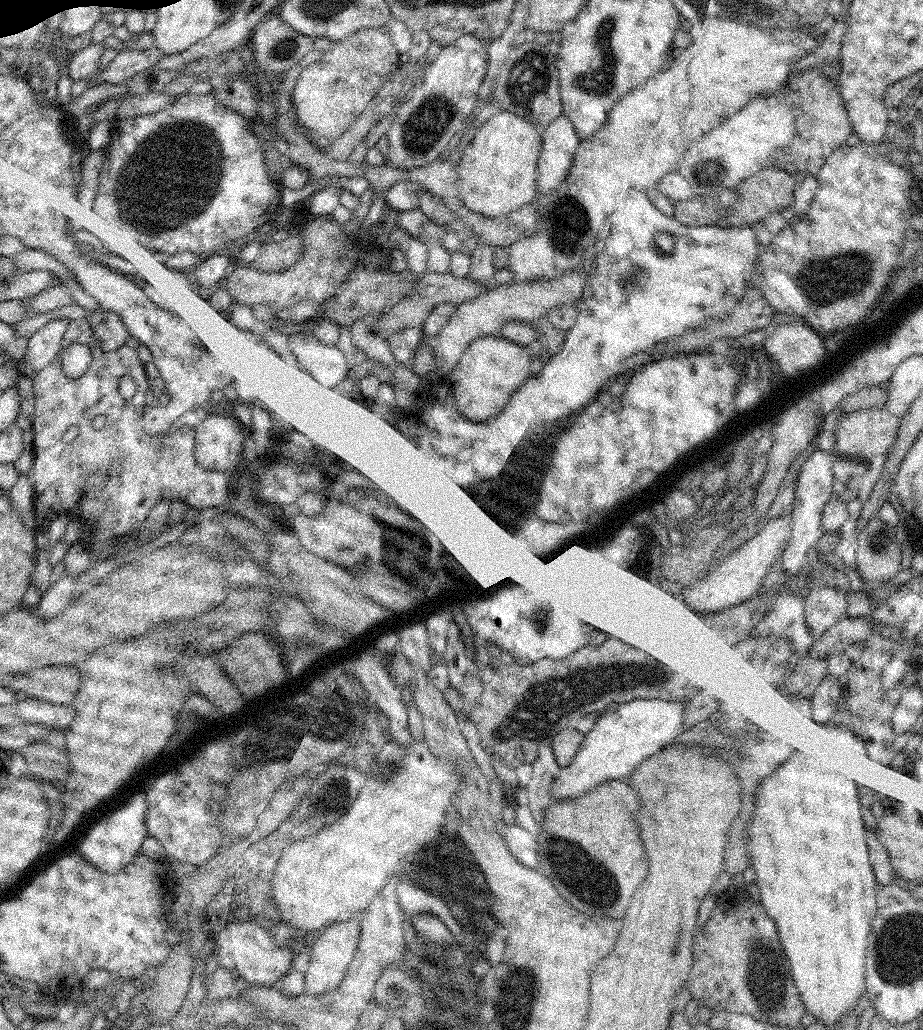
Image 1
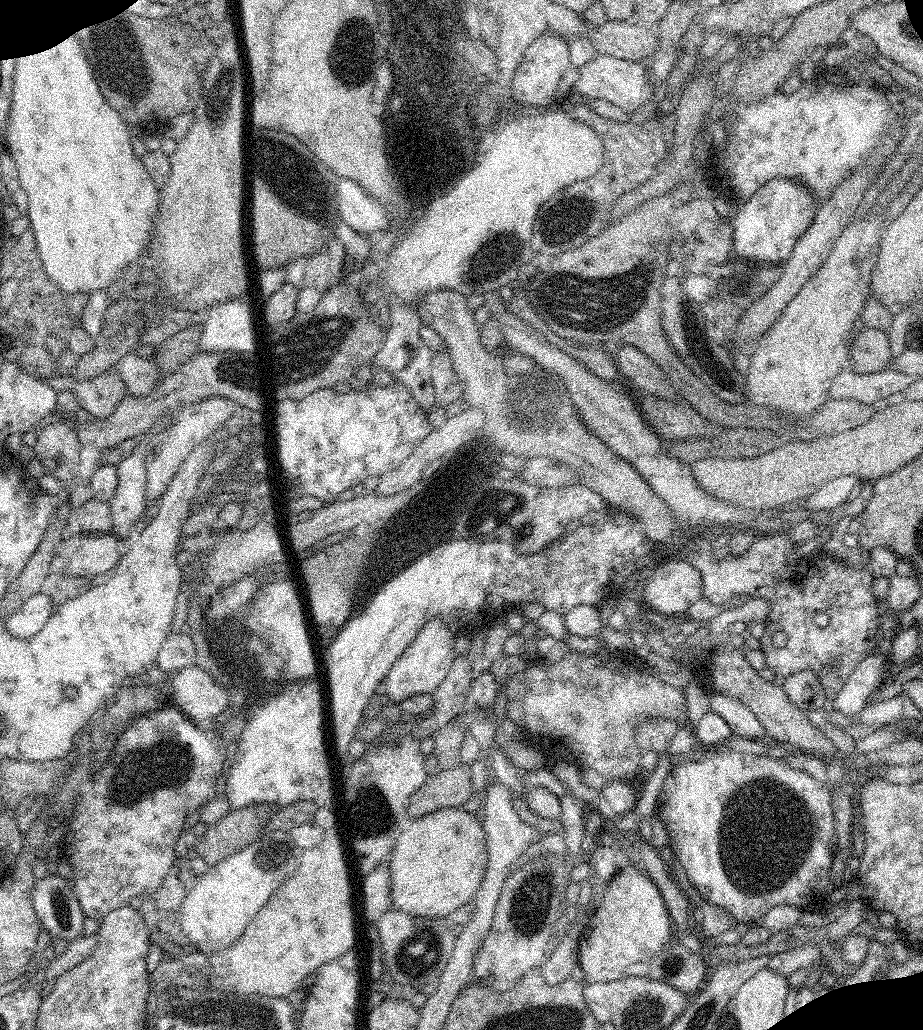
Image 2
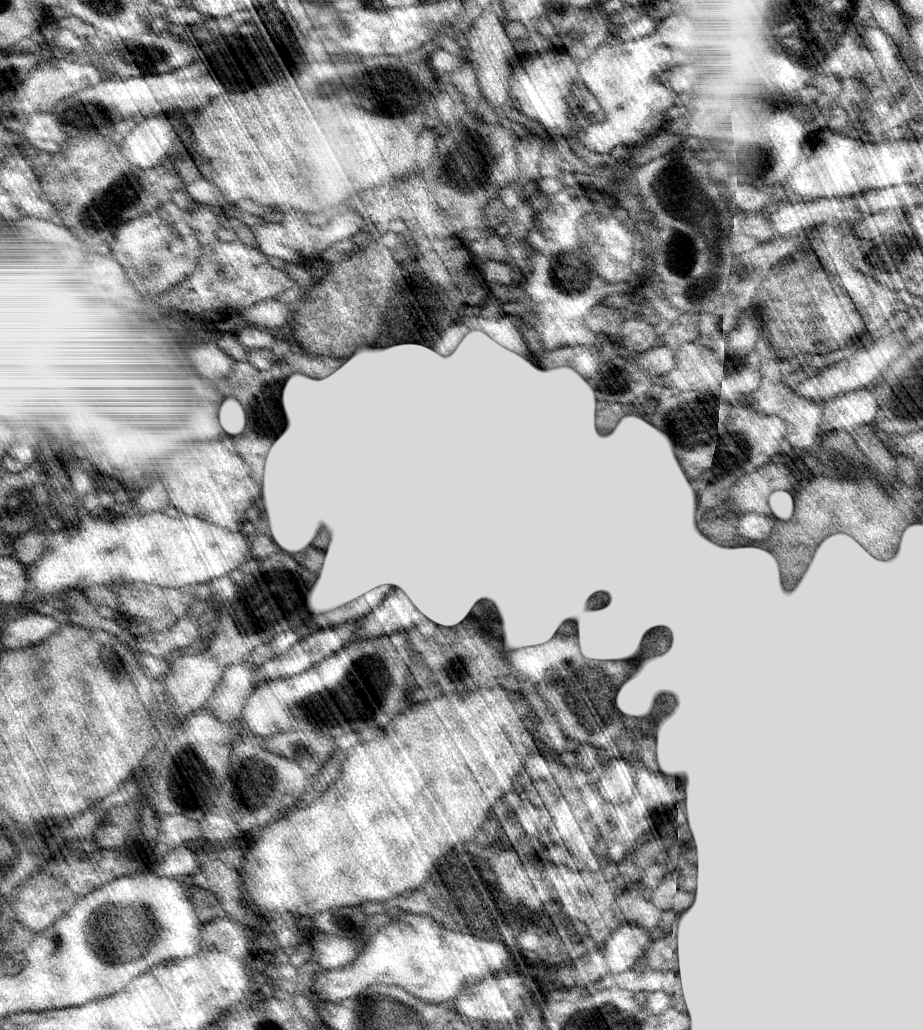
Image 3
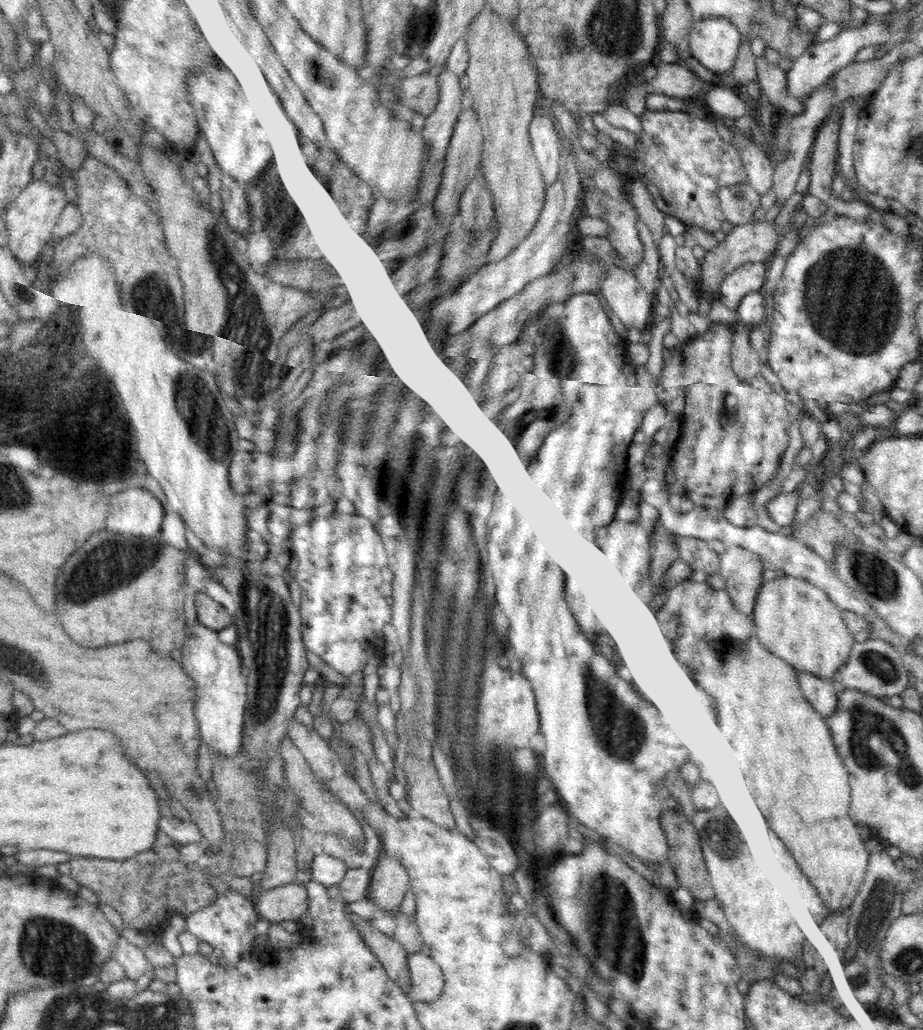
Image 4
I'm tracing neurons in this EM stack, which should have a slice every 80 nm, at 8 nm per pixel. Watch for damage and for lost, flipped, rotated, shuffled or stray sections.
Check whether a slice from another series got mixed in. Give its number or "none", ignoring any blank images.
3

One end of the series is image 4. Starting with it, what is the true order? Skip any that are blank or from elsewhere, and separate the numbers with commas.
4, 2, 1

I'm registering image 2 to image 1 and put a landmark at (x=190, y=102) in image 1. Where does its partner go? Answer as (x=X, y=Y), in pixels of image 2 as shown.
(x=754, y=914)

